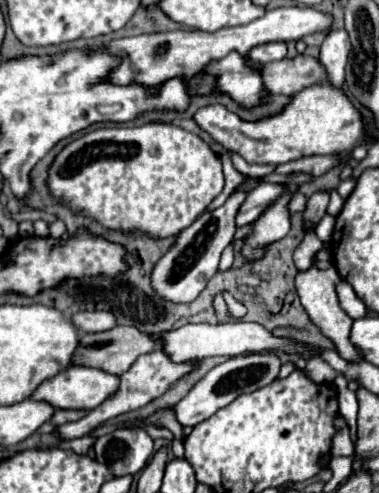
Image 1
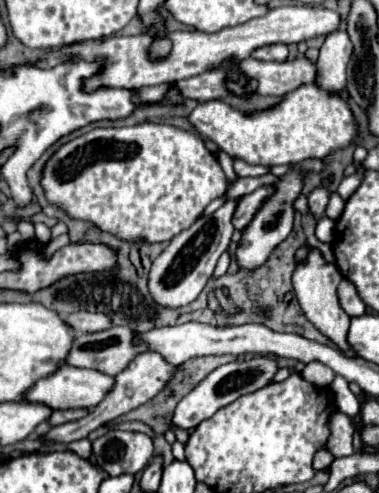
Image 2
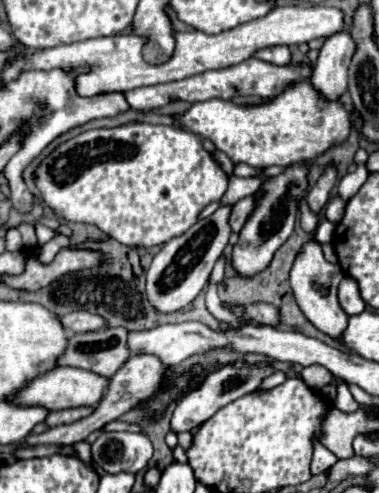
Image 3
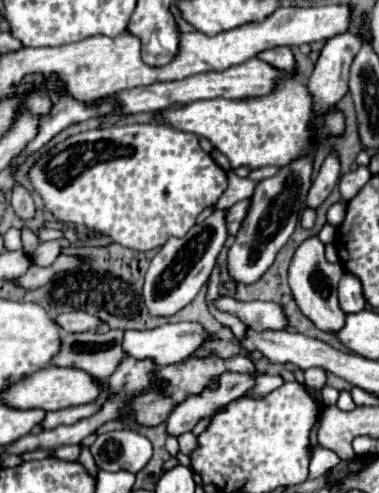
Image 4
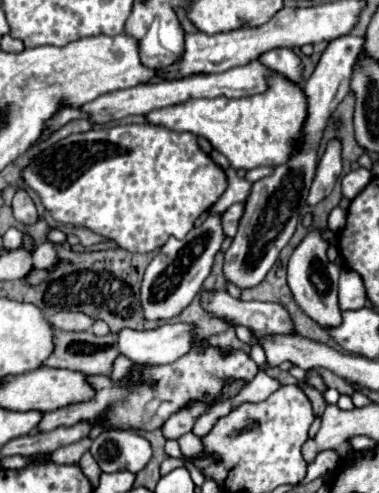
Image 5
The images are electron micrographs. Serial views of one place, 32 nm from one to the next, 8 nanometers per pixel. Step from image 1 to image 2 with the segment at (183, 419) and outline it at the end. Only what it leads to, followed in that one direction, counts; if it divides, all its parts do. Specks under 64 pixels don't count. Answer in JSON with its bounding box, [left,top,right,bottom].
[172,356,278,430]

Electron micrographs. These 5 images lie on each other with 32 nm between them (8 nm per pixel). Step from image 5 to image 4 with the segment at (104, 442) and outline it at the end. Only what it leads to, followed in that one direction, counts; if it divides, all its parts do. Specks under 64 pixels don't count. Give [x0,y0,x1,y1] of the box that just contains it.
[90,430,152,472]

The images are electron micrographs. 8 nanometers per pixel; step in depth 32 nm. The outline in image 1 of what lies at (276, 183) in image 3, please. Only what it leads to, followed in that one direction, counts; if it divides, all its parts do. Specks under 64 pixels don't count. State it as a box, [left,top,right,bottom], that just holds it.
[242,184,298,260]

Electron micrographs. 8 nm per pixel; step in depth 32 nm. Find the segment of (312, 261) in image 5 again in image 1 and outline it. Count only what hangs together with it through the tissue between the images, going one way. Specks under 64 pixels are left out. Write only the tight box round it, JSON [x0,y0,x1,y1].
[296,262,362,360]

